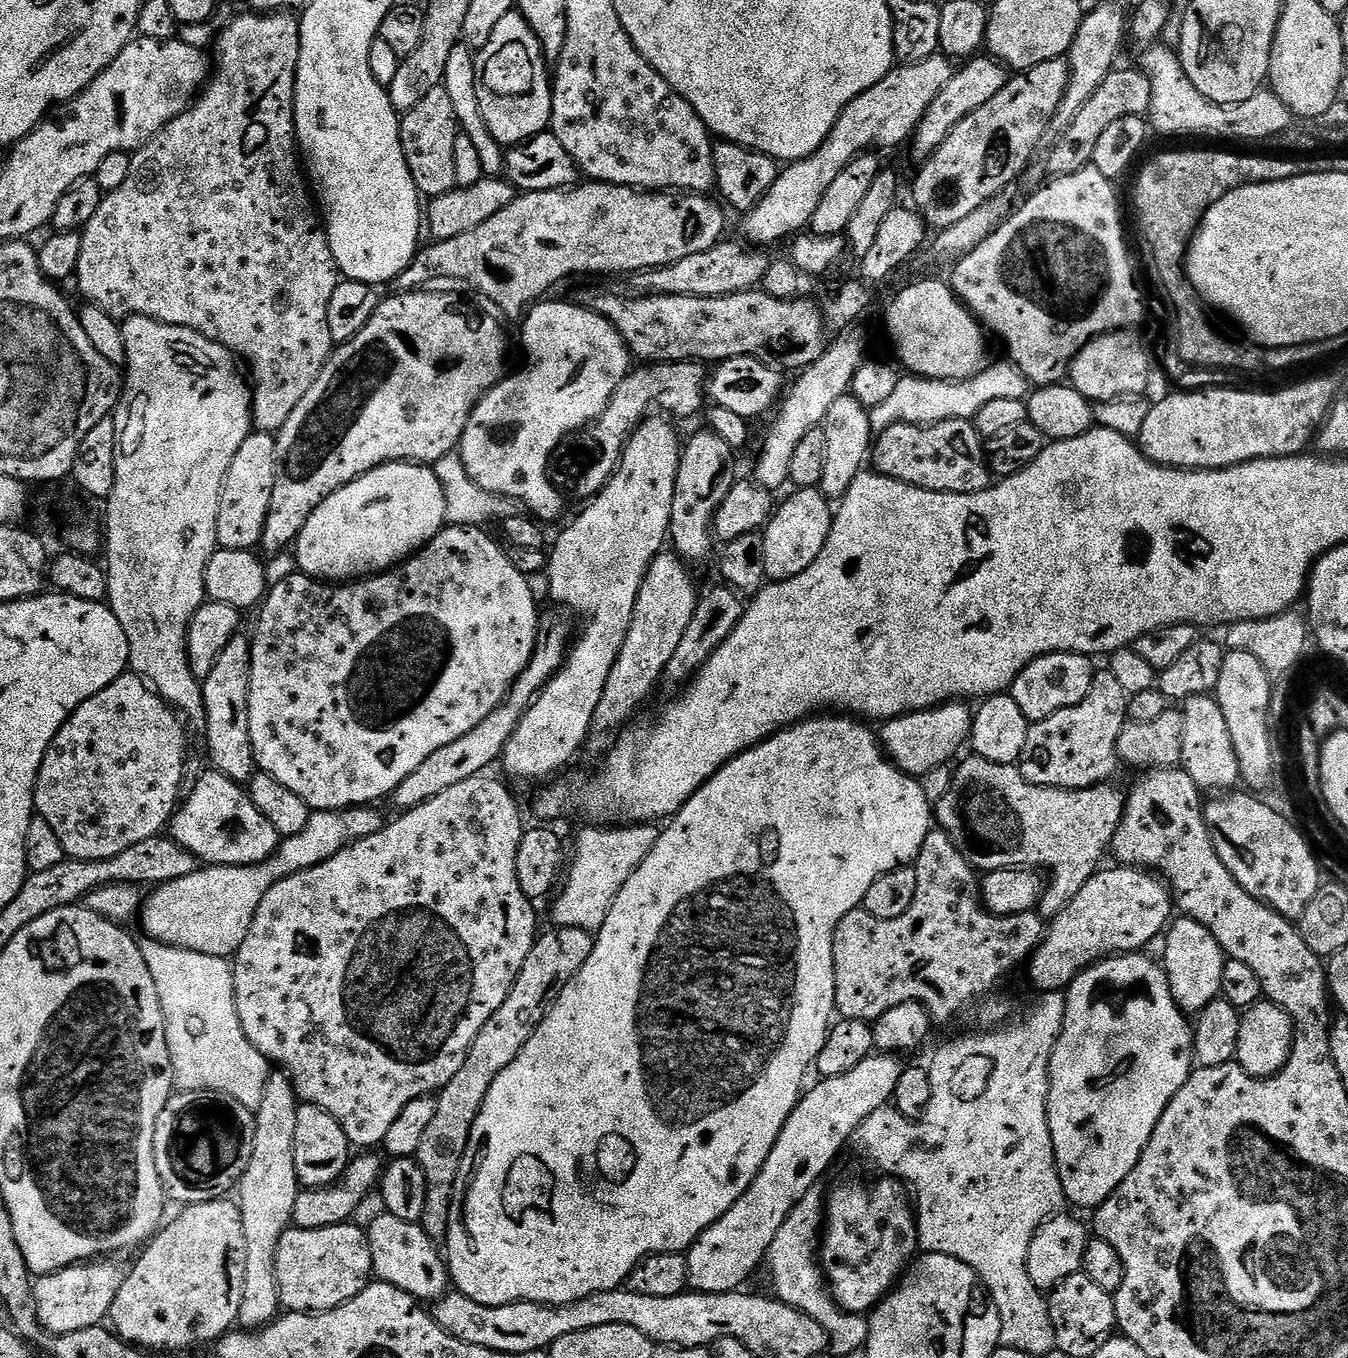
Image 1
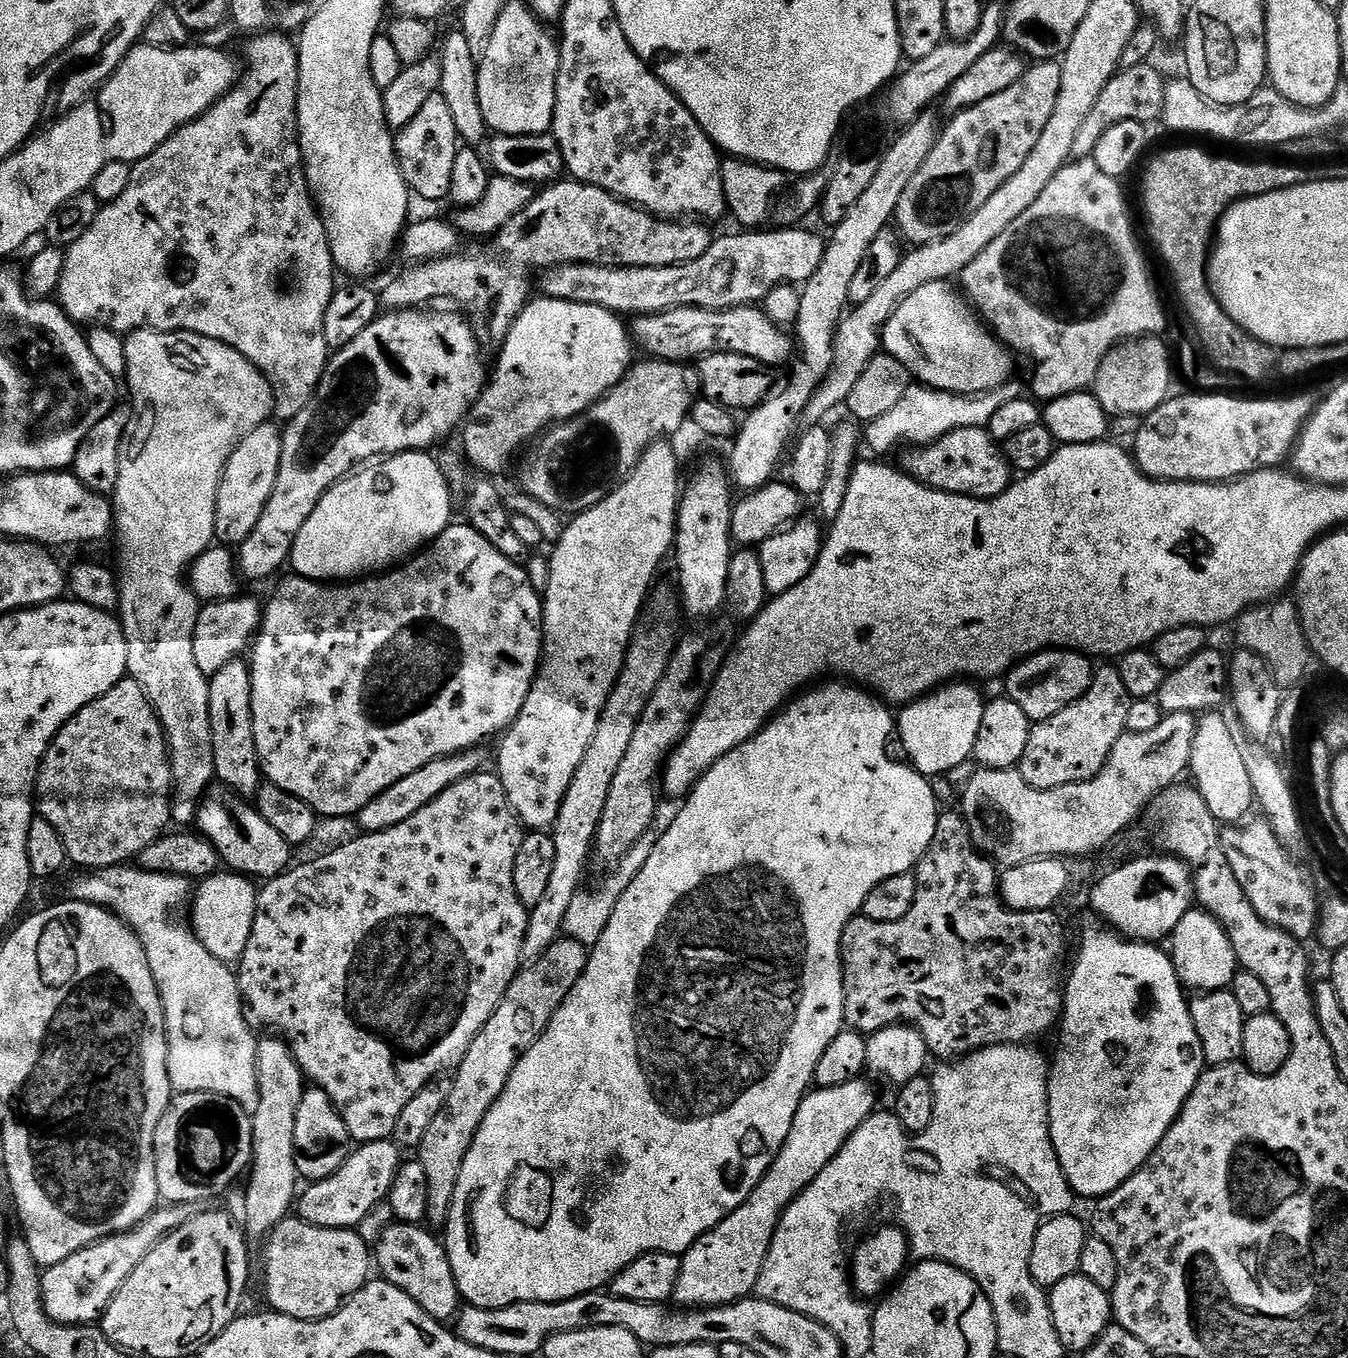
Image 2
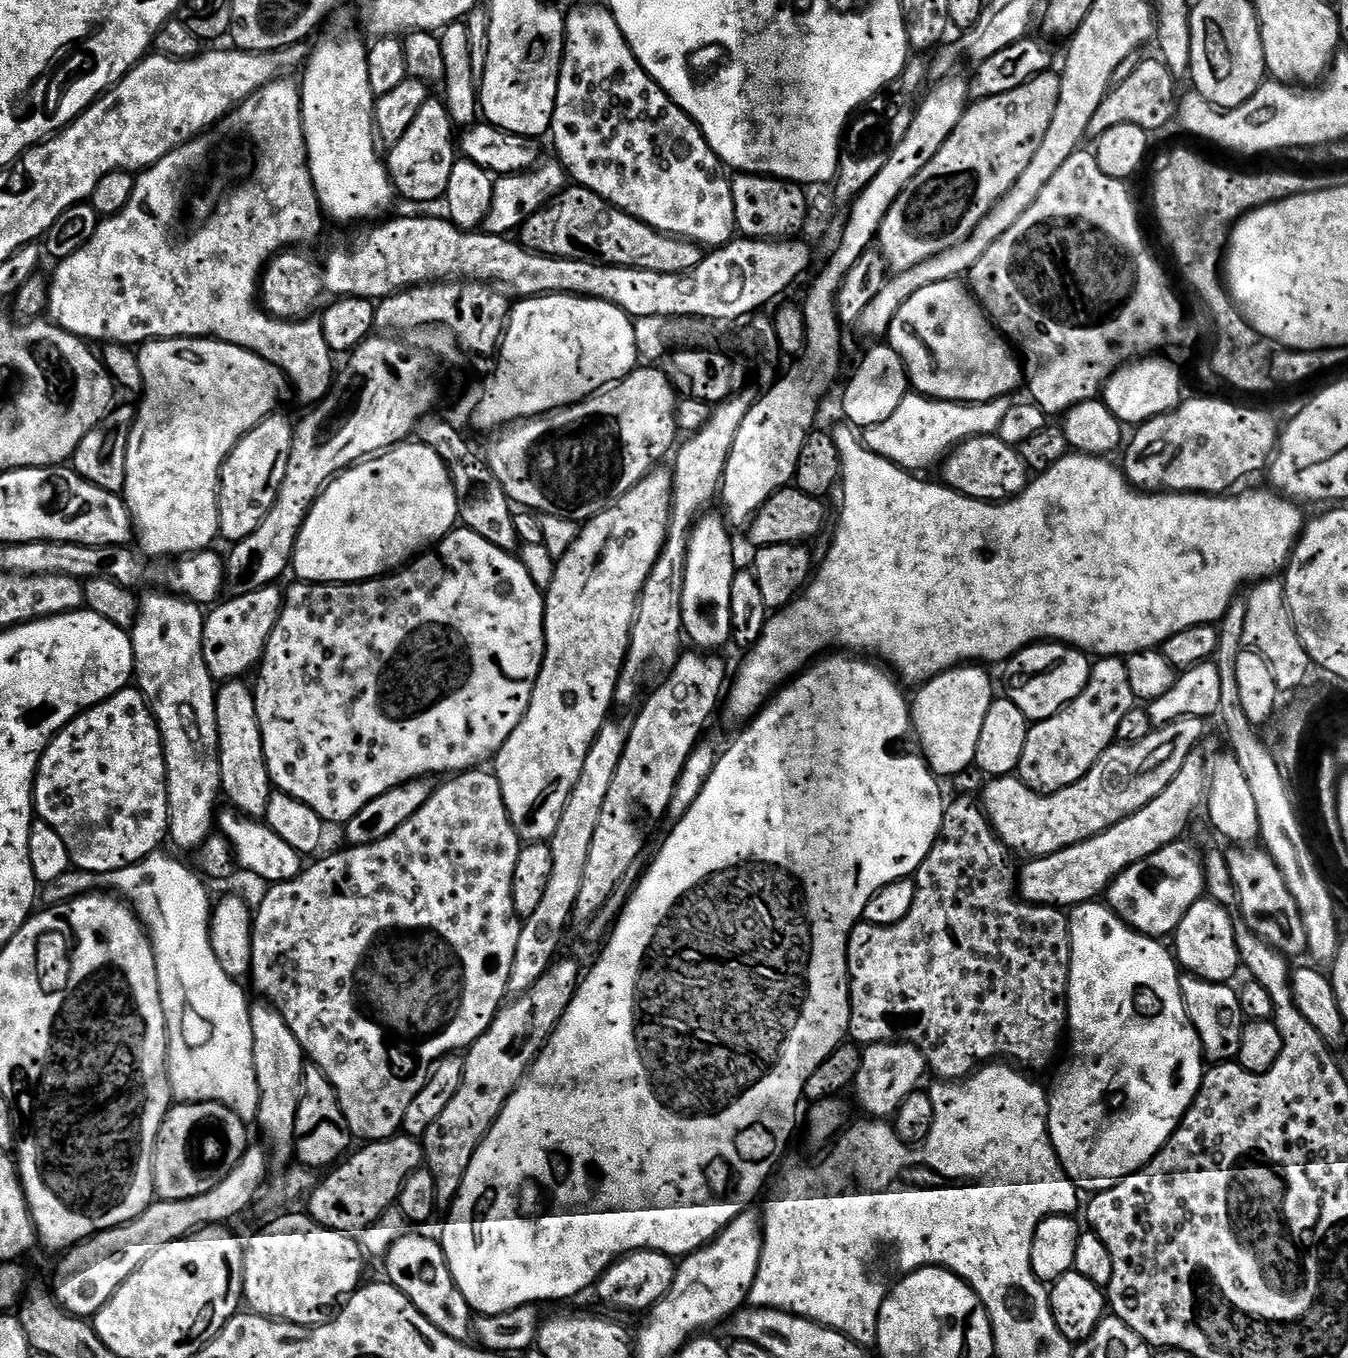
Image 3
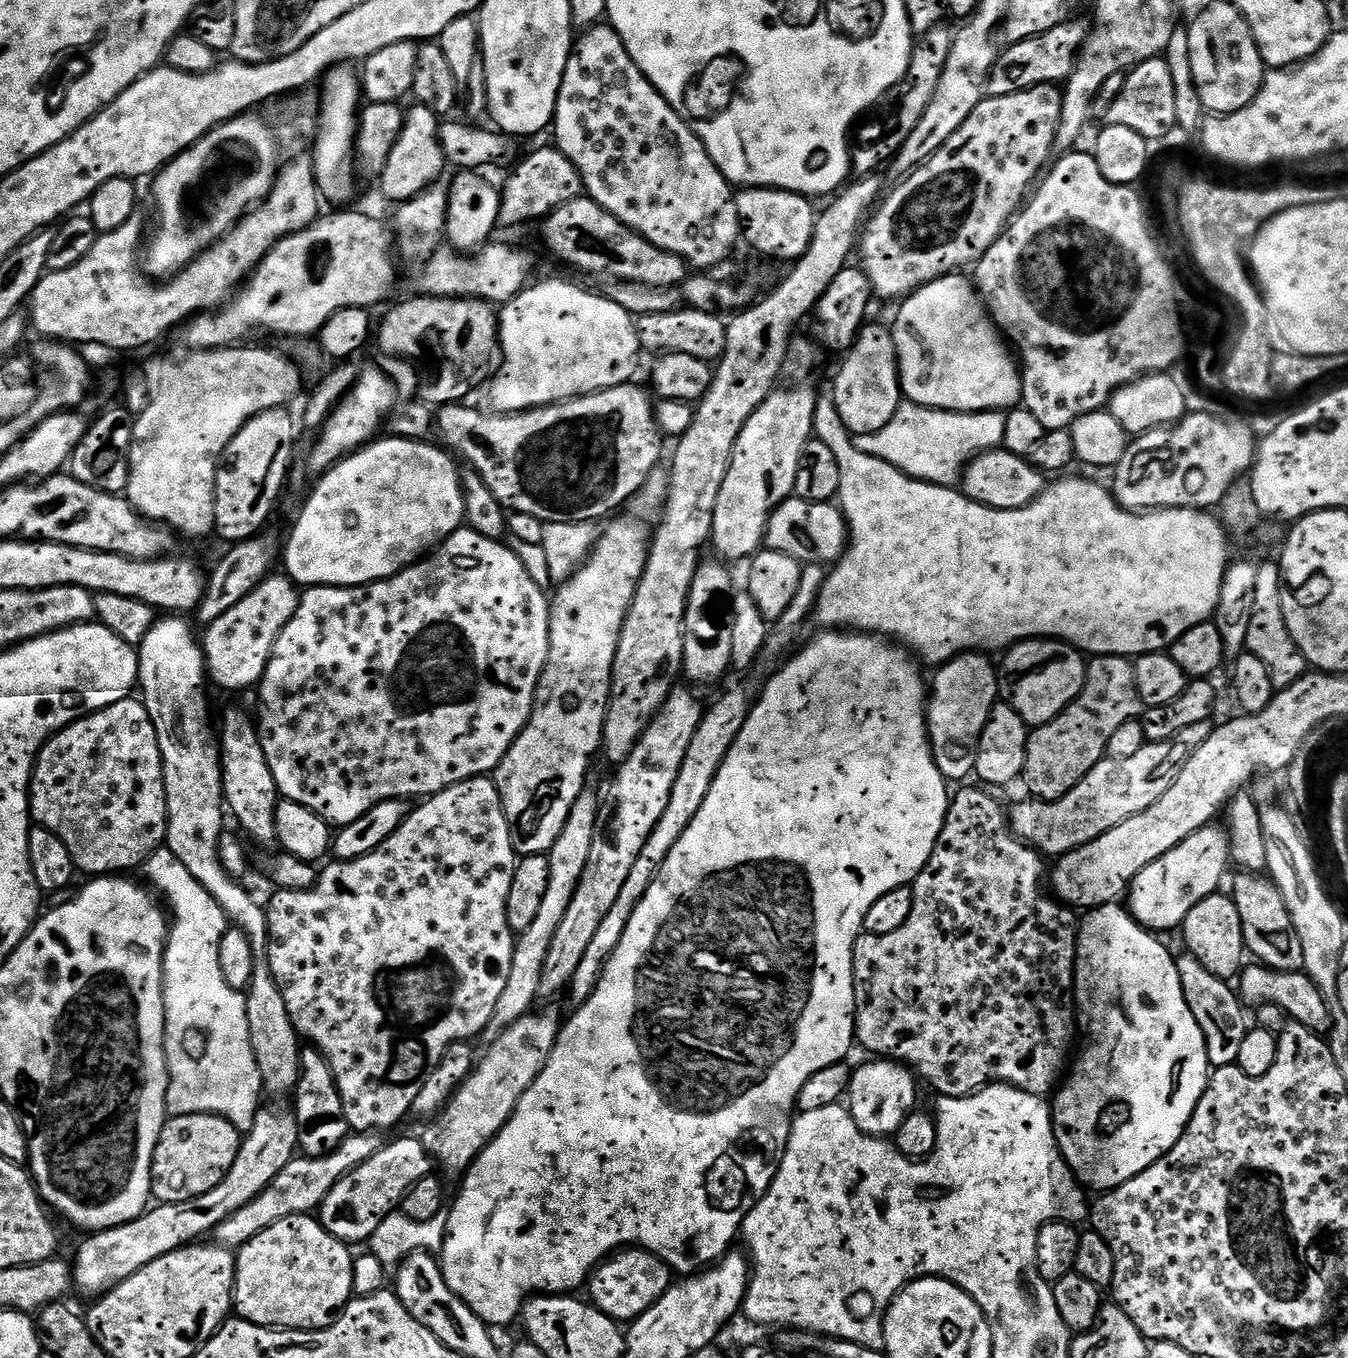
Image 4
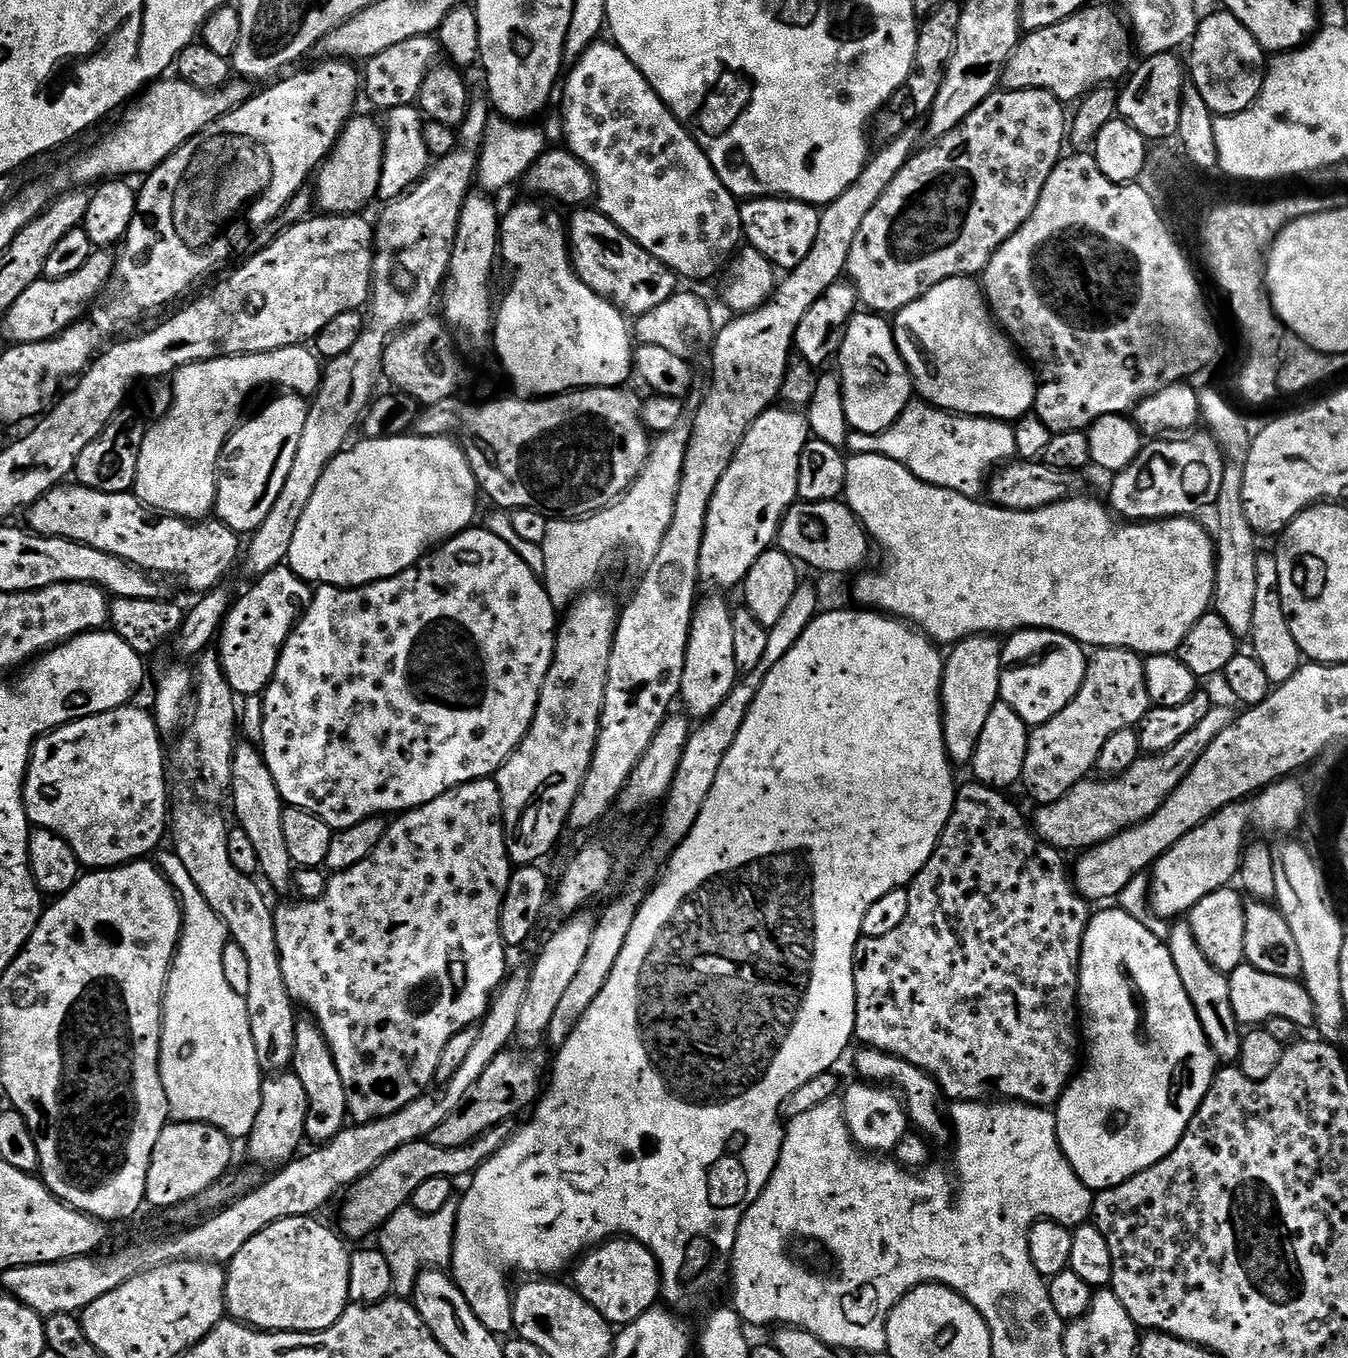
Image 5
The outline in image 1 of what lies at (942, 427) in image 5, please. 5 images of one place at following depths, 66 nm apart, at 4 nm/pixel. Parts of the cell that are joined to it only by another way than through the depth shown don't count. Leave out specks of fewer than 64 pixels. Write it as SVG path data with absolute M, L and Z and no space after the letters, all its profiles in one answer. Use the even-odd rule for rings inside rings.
M989 363L984 371L966 381L926 379L911 374L901 377L889 398L869 409L869 422L873 433L885 432L890 426L902 424L937 424L944 420L972 420L994 398L1018 398L1029 395L1030 385L1017 364Z

